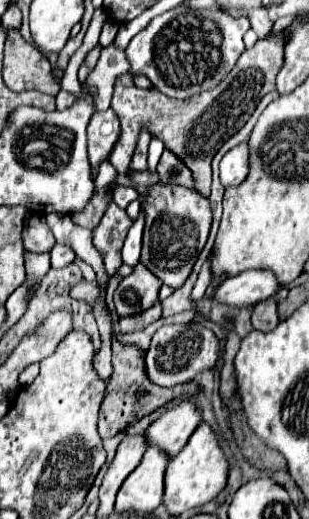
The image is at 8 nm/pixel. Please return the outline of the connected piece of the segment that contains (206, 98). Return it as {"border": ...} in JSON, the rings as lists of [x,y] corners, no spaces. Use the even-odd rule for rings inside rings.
{"border":[[[283,31],[271,33],[265,39],[259,39],[251,49],[247,49],[231,73],[213,89],[199,93],[189,99],[169,99],[161,95],[155,87],[137,89],[133,85],[133,77],[129,73],[115,79],[113,87],[113,101],[111,109],[119,117],[121,123],[121,137],[117,139],[109,161],[117,169],[119,175],[129,173],[129,163],[137,145],[135,135],[141,129],[147,129],[151,137],[157,137],[165,143],[165,147],[175,153],[185,167],[191,171],[195,181],[195,191],[203,197],[209,197],[211,187],[211,161],[217,149],[233,137],[251,117],[261,97],[275,89],[275,77],[283,67],[283,49],[285,49],[285,35]]]}

